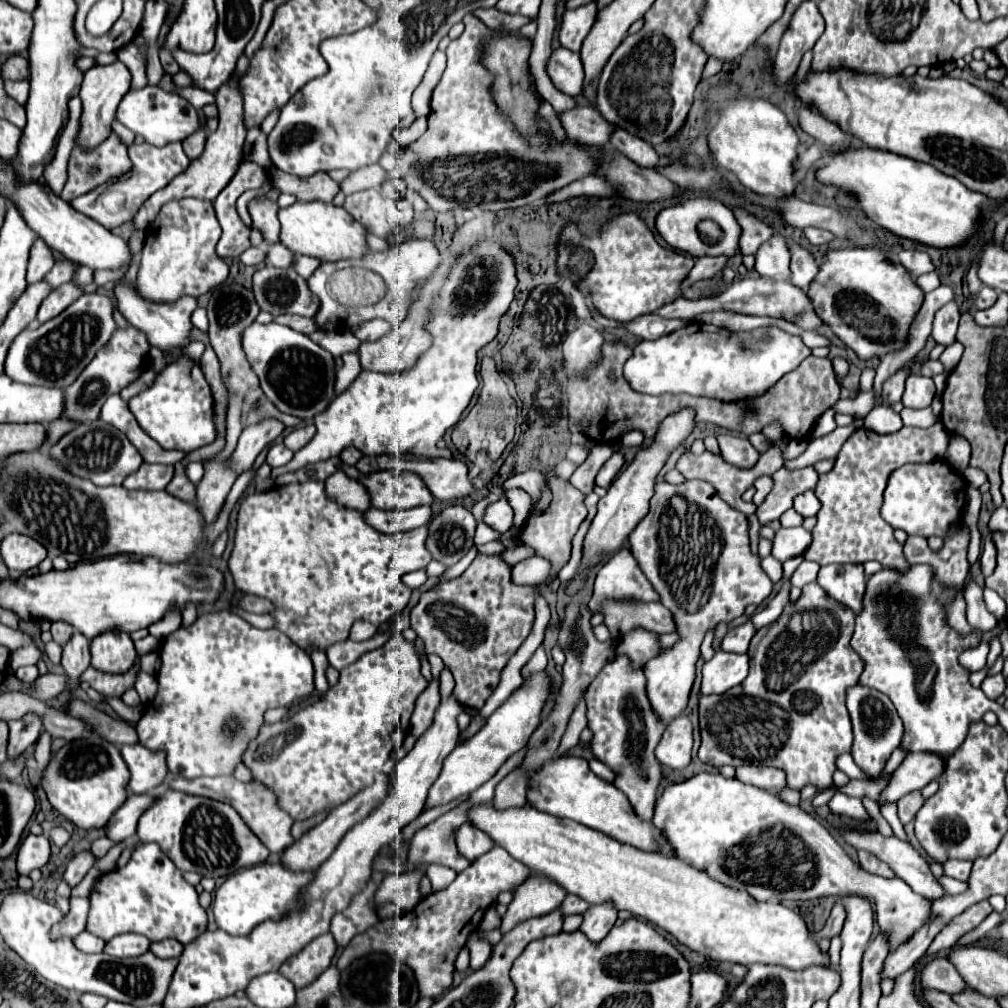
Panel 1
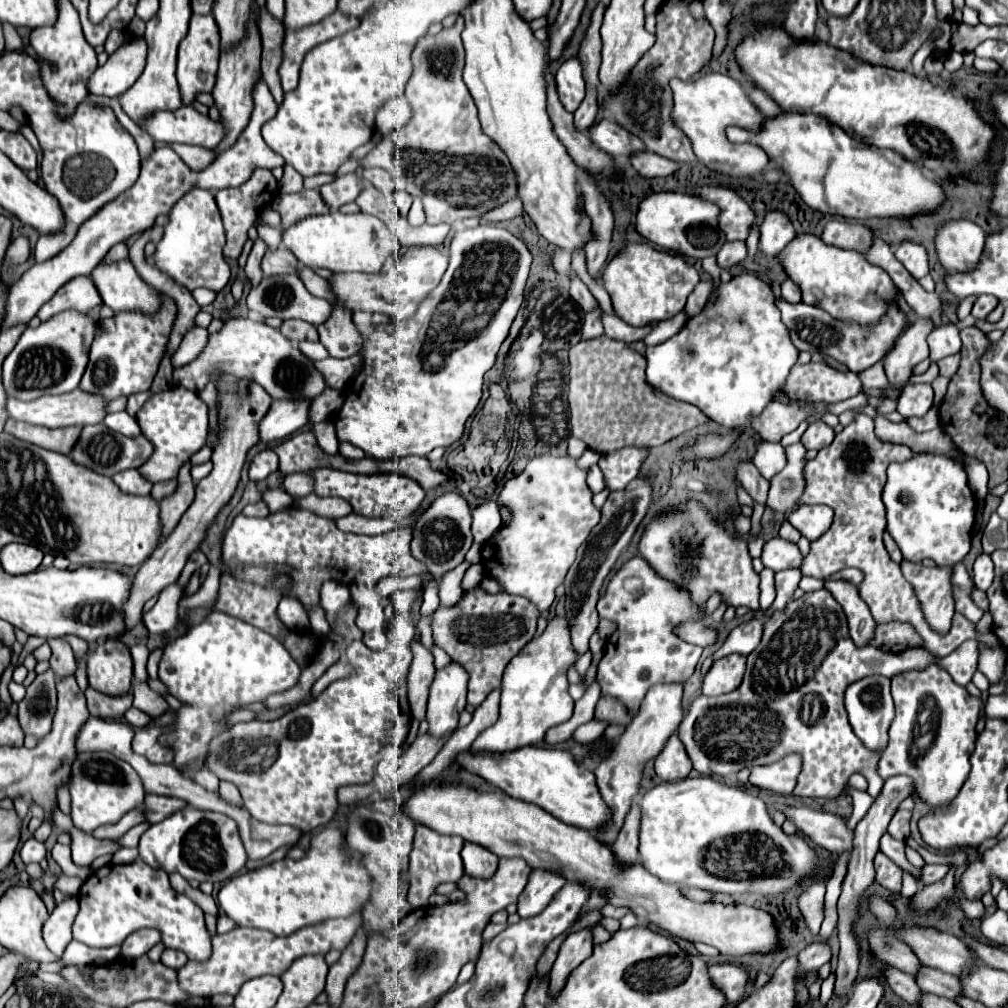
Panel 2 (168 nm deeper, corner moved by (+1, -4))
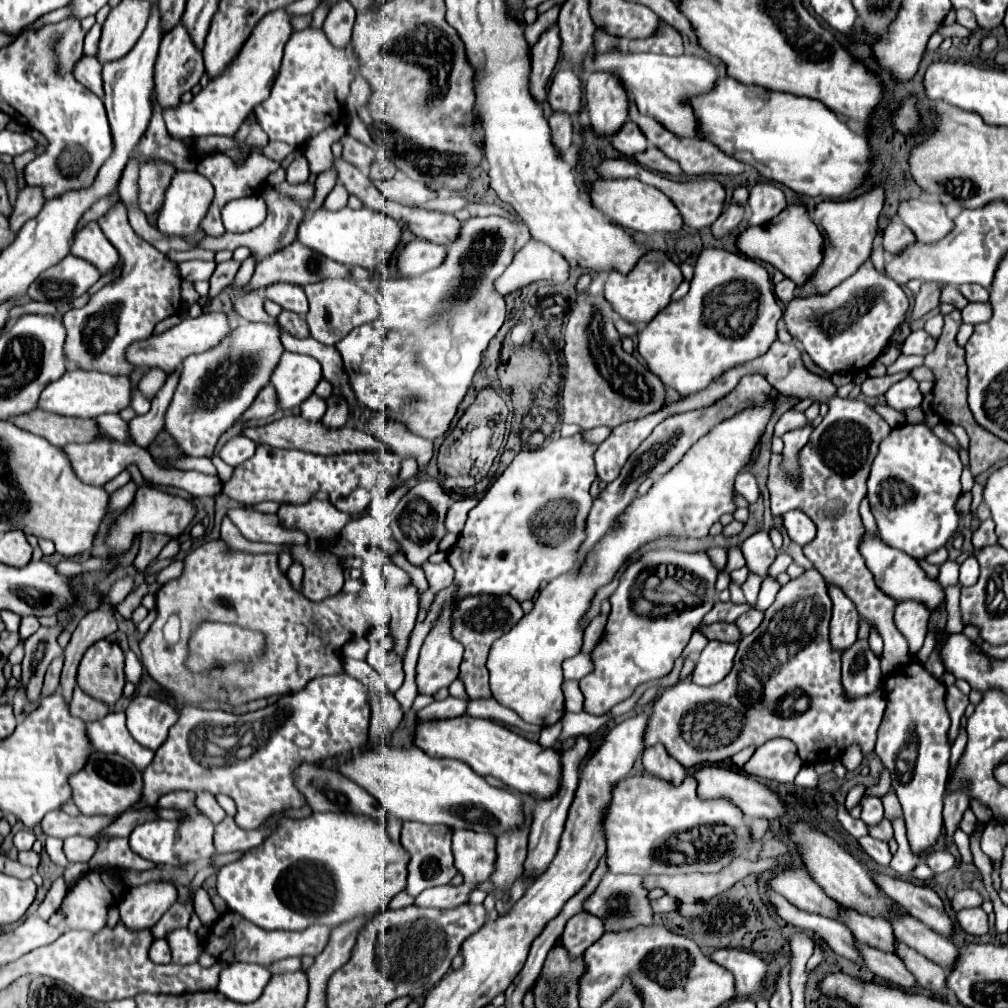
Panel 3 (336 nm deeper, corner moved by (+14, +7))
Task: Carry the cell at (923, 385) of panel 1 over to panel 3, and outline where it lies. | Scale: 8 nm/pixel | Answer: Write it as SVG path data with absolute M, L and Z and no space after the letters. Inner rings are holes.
M910 376L892 384L890 390L884 394L886 404L894 410L906 410L906 408L918 408L922 404L922 394L918 390L918 382Z

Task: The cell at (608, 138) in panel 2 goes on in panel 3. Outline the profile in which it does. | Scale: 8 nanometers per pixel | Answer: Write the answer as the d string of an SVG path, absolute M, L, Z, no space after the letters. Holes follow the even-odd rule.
M626 120L626 124L622 124L622 128L616 130L608 138L610 138L612 146L624 156L634 156L636 152L644 152L644 148L648 146L648 142L646 142L644 134L640 132L640 128L630 120Z

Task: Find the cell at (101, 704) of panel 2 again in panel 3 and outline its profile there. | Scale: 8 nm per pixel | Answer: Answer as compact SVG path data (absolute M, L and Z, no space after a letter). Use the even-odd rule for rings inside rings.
M80 686L74 688L74 696L70 702L72 708L72 716L88 722L88 720L100 720L110 712L110 706L106 706L104 702L88 696Z

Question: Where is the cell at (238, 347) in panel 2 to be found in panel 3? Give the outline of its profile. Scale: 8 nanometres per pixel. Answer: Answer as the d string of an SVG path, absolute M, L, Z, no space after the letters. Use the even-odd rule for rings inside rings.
M208 312L208 314L200 314L198 318L188 316L178 326L166 330L164 334L150 336L148 340L142 340L140 344L132 344L132 352L128 352L128 356L132 356L132 364L136 364L138 368L160 366L166 374L172 374L174 370L178 370L182 366L182 362L188 356L216 348L232 332L234 332L234 328L230 326L228 314L224 314L224 312Z

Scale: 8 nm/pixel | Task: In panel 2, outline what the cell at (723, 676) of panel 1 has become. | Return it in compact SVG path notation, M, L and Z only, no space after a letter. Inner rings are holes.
M727 655L713 663L703 681L703 695L721 695L739 687L745 673L745 655Z

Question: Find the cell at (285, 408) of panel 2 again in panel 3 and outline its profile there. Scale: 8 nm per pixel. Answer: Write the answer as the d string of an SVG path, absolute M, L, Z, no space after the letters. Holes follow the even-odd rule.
M284 352L276 370L270 376L270 384L276 388L278 410L298 408L322 380L322 366L318 360L306 354Z

